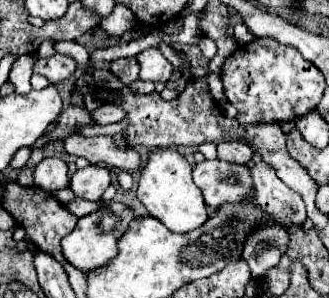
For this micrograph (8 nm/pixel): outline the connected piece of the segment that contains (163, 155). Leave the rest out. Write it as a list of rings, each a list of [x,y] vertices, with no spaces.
[[[157,150],[149,156],[147,164],[141,170],[137,196],[145,204],[149,214],[163,222],[171,232],[191,232],[211,218],[211,212],[199,192],[199,186],[191,178],[189,162],[175,150]]]

